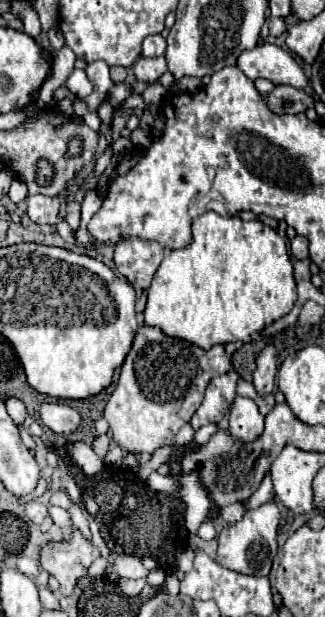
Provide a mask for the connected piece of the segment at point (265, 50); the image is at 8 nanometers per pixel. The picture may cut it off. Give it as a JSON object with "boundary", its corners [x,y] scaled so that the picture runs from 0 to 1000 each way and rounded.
{"boundary":[[[806,70],[775,83],[751,83],[732,92],[732,109],[751,115],[763,128],[812,125],[837,135],[880,135],[911,144],[935,144],[948,138],[948,125],[911,96],[837,70]]]}

